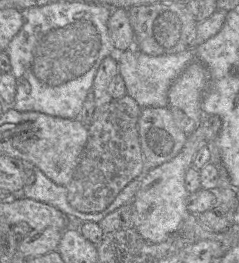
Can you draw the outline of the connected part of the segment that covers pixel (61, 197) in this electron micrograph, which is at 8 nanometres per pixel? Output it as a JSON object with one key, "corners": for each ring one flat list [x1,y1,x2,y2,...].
{"corners":[[23,162,25,168,31,168,35,173,35,181,30,186,24,186,19,193,19,197,30,198,46,204,49,204,64,214,71,220,80,222,96,222,99,223,107,216,106,212,84,213,73,208,67,199,67,188,62,185,54,185,49,182,50,179,34,164]]}

